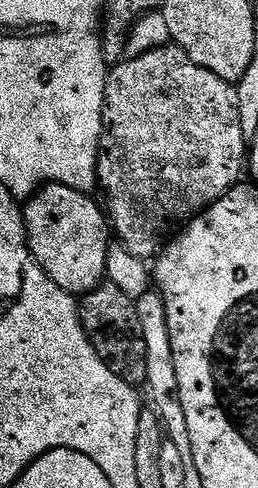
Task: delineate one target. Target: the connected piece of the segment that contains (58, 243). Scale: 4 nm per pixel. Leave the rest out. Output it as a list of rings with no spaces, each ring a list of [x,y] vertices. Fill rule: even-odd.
[[[48,183],[45,187],[38,188],[29,199],[25,200],[22,216],[26,222],[26,242],[30,244],[30,252],[34,259],[44,269],[44,273],[60,289],[67,291],[69,295],[81,297],[92,289],[99,287],[107,278],[105,263],[108,261],[108,253],[112,244],[112,228],[108,222],[108,216],[98,203],[85,191],[77,191],[68,185]]]

